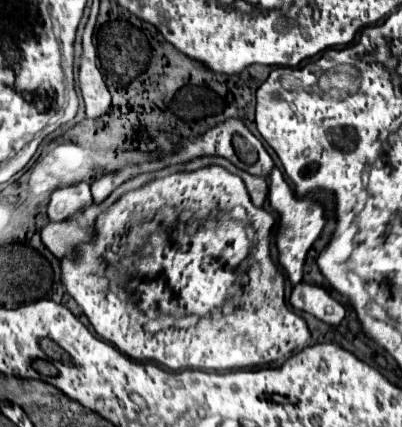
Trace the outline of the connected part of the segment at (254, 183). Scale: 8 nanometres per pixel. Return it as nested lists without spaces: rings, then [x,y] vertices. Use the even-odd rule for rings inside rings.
[[[238,171],[238,175],[244,181],[250,197],[252,197],[252,203],[256,207],[262,207],[266,197],[268,197],[268,183],[266,183],[266,179],[258,179],[258,177],[254,177],[250,173],[244,173],[244,171]]]

